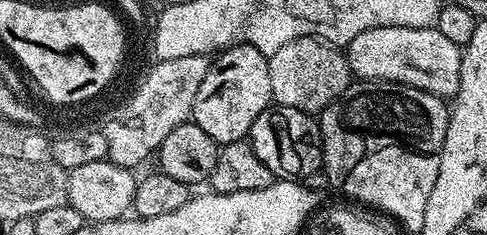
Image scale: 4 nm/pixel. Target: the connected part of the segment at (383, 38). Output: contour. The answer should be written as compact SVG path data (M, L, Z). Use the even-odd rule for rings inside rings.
M375 27L366 29L354 37L354 41L346 44L348 64L353 76L360 81L387 81L389 83L405 83L432 95L441 97L455 96L460 84L462 69L462 49L454 45L447 37L442 37L435 27Z

